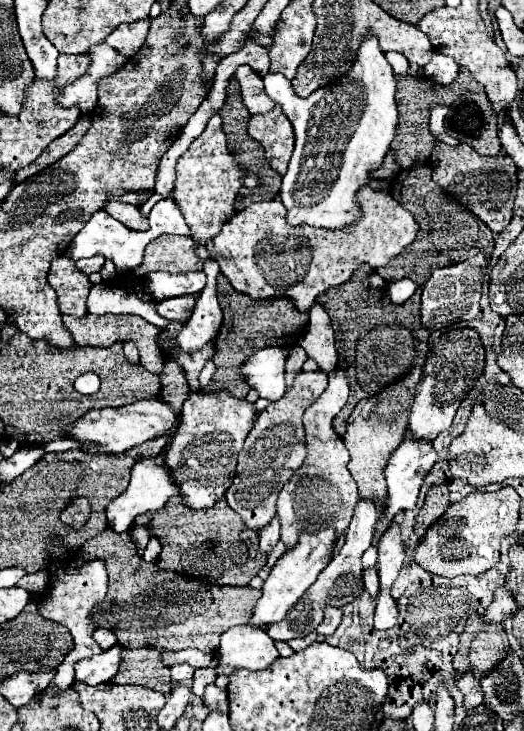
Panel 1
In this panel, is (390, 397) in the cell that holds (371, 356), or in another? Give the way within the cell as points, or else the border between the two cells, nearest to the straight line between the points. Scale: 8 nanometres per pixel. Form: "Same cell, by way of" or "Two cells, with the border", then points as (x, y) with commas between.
Two cells, with the border (353, 411), (361, 400), (375, 396), (375, 394), (384, 390), (387, 386), (395, 384), (397, 380), (406, 376), (411, 371), (411, 368), (420, 367)

